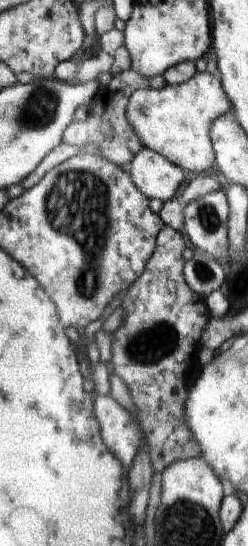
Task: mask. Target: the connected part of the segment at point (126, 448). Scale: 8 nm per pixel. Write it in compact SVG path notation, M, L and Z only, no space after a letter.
M109 395L95 396L93 412L100 424L103 444L130 470L143 440L139 424Z

